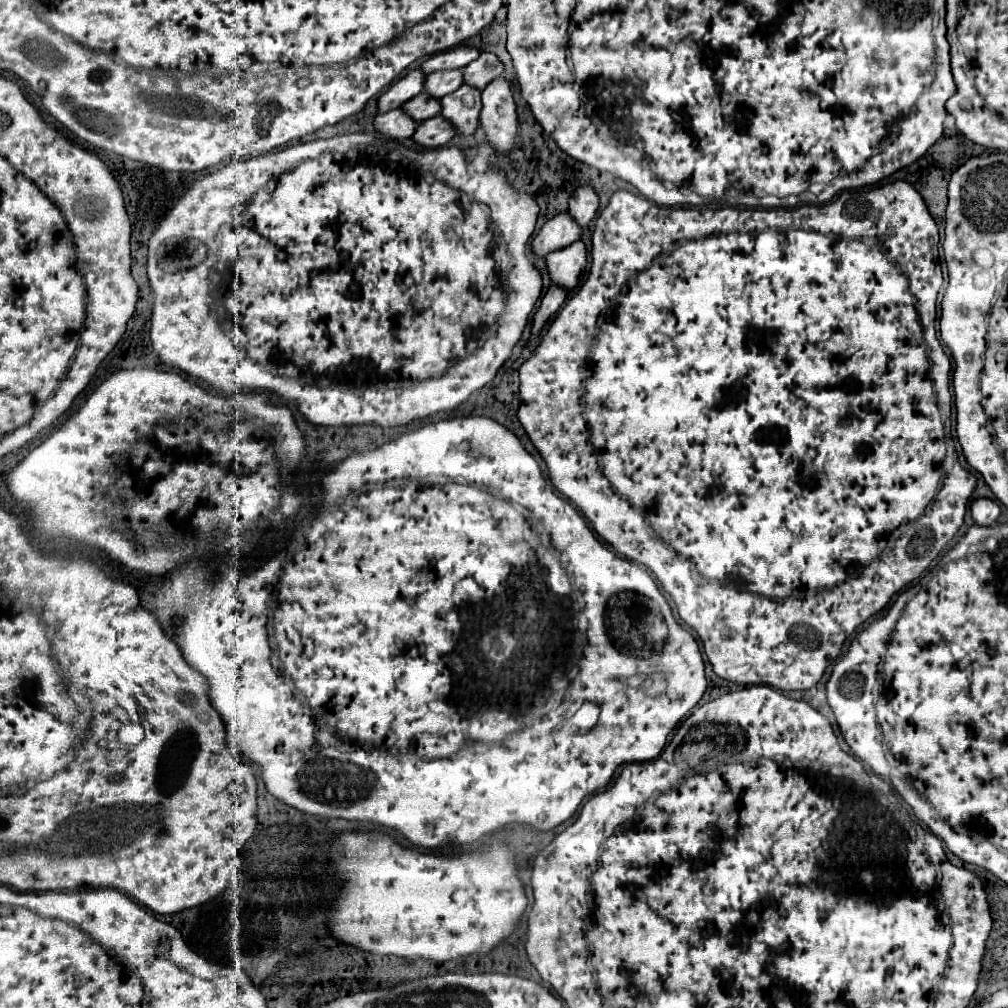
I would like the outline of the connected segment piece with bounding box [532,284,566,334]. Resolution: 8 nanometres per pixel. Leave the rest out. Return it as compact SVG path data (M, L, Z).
M552 284L550 290L546 292L546 296L542 298L542 304L538 308L538 312L534 314L534 322L532 322L532 334L538 334L542 330L542 326L546 324L546 320L556 314L560 310L560 306L566 300L566 290L562 286Z

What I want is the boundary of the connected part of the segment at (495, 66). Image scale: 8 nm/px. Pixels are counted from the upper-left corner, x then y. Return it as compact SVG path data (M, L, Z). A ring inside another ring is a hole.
M482 52L480 58L476 58L464 68L464 82L474 84L482 90L486 88L488 82L498 78L502 72L504 72L504 64L500 62L500 58L492 52Z

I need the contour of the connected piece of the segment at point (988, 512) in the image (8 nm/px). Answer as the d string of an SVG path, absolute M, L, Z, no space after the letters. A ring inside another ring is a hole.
M978 498L978 500L972 502L970 512L972 512L972 518L974 518L976 524L992 526L998 520L998 516L1000 516L1000 506L994 500Z

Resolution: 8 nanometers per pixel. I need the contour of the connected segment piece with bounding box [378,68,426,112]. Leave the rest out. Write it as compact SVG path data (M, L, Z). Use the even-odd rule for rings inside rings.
M416 68L410 70L404 78L400 78L398 82L394 82L378 100L378 110L386 112L386 110L394 110L400 108L402 104L406 104L410 98L414 98L416 94L420 94L424 90L424 80L426 74Z

